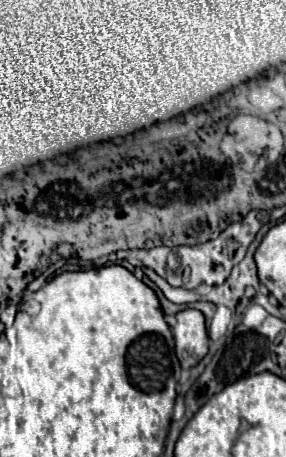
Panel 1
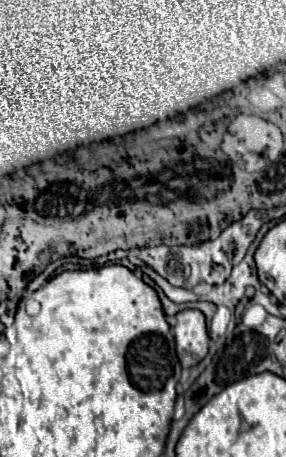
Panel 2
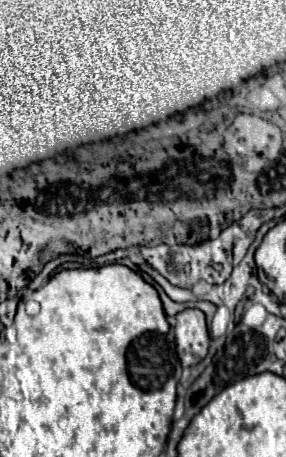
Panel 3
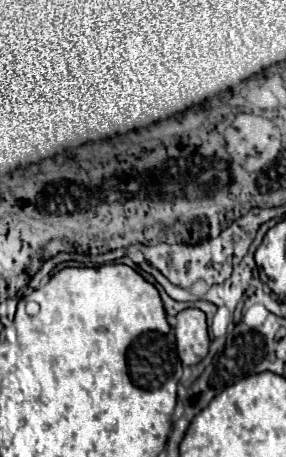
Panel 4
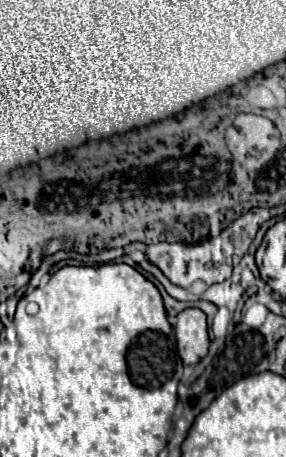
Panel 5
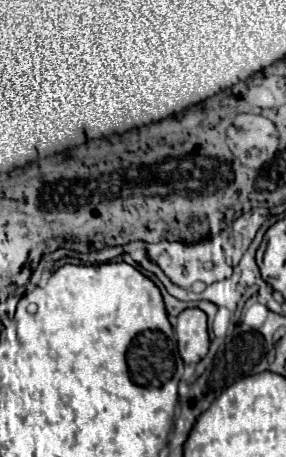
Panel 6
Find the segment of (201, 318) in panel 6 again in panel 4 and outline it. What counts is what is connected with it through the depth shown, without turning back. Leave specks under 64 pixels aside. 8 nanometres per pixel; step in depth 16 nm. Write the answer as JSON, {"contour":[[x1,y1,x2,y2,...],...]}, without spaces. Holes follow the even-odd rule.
{"contour":[[198,308,182,310,176,316,178,324,174,328,176,332,176,350,182,360,182,366,194,366,198,364,206,354,210,346,208,330,206,330,206,316]]}

